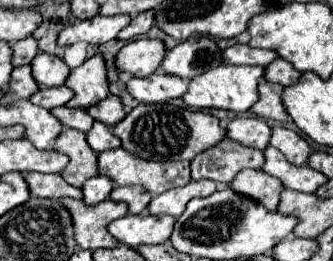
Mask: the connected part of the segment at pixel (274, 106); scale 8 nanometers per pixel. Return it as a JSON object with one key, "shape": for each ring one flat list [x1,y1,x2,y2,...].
{"shape":[[260,82,258,84,258,102,256,106,250,108,250,112,258,118,272,118,272,120,278,120,278,122,286,122,288,120,288,114,280,102,280,94,282,94,282,86,280,84,270,84,270,82]]}

